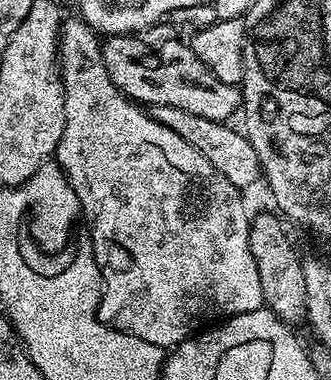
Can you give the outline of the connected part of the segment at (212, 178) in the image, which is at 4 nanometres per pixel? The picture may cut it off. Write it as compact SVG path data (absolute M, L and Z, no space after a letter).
M77 16L67 17L62 24L62 32L58 44L58 56L62 67L62 87L64 88L64 132L56 151L57 165L61 166L70 186L82 205L82 212L90 231L90 243L94 246L94 258L102 267L102 298L98 302L98 319L113 330L123 330L125 334L136 336L148 344L156 344L163 348L173 348L194 337L207 324L219 320L234 318L237 314L247 314L253 310L263 309L262 285L260 272L256 272L256 260L250 251L250 219L246 214L246 206L242 203L243 191L233 186L188 140L180 140L172 128L164 128L141 105L135 104L125 94L120 93L116 84L108 76L102 63L102 42L99 31L94 30L88 23Z

